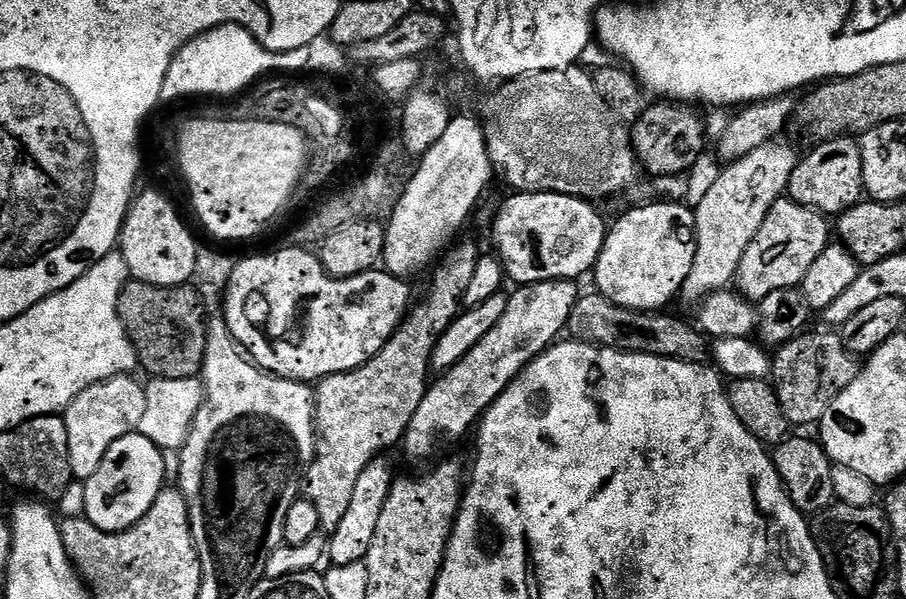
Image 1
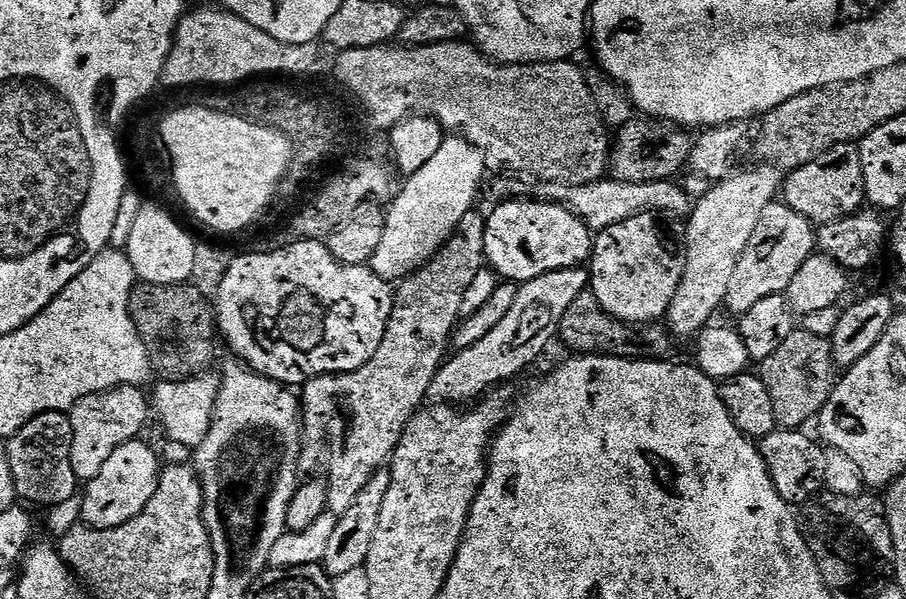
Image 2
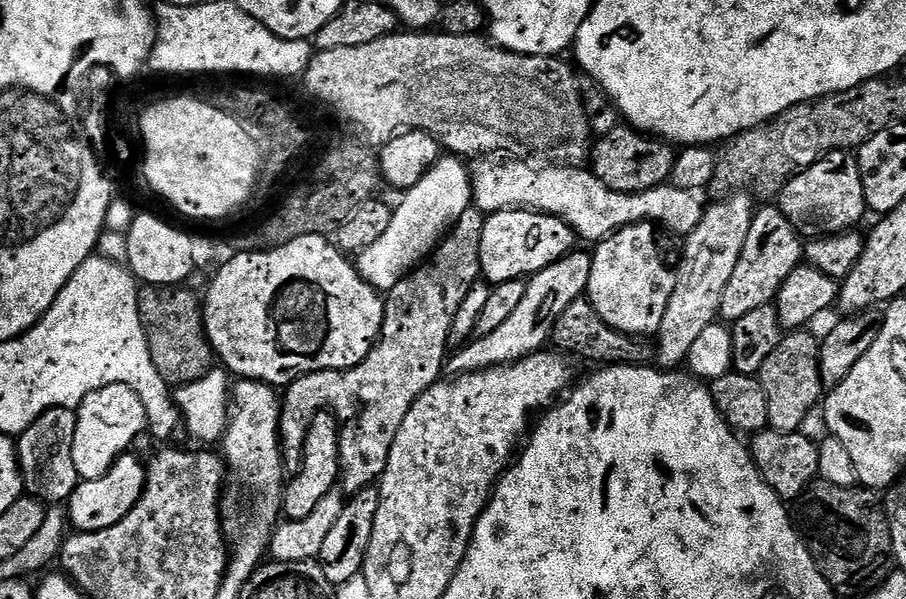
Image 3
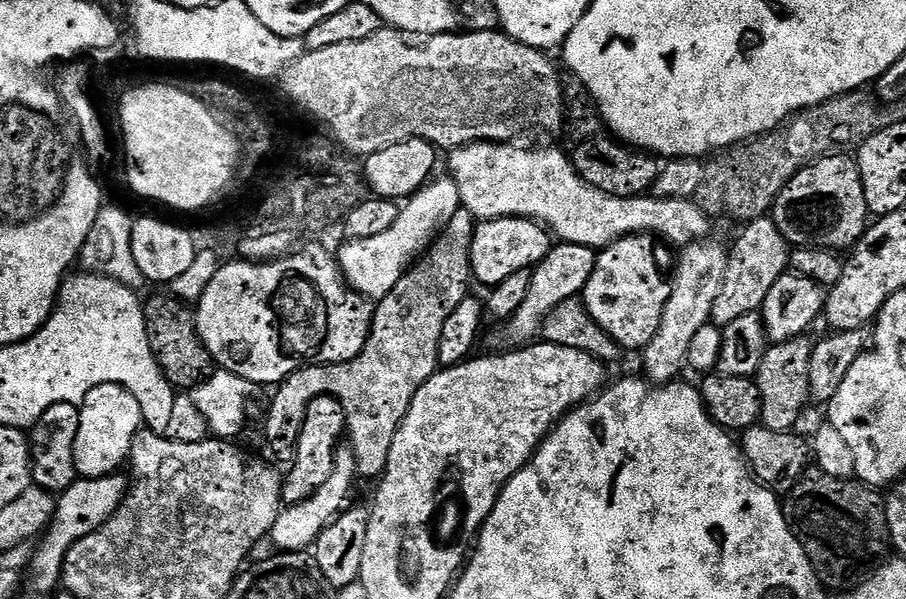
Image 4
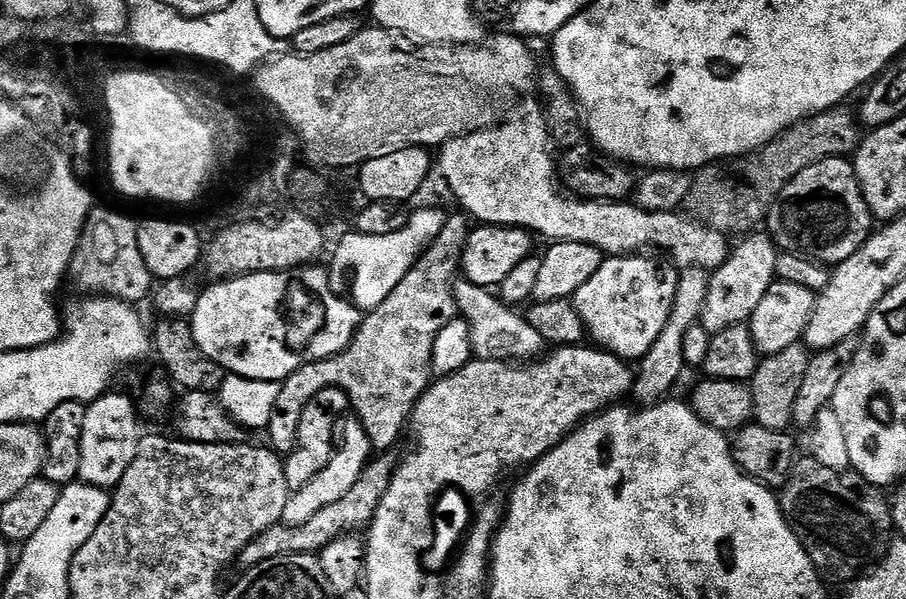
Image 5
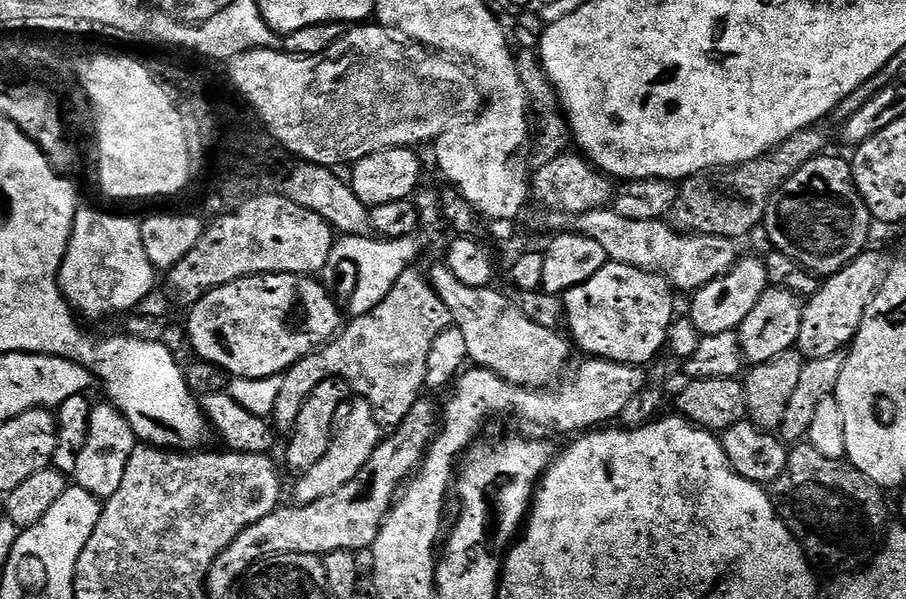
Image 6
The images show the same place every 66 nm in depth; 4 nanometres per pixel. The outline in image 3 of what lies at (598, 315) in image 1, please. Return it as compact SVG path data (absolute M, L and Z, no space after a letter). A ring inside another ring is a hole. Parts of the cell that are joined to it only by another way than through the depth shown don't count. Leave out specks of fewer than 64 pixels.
M586 298L570 302L564 313L556 320L550 337L551 343L561 353L573 352L584 360L597 360L597 365L609 364L638 364L648 366L657 359L657 345L651 339L641 339L639 336L631 336L622 330L614 330L602 318L598 318L598 310Z

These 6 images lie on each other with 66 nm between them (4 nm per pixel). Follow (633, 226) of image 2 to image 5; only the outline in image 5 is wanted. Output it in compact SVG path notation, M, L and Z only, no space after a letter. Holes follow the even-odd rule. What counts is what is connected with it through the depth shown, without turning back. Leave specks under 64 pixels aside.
M648 254L608 256L600 269L575 294L574 303L584 331L606 352L639 362L657 341L670 318L676 297L677 273L663 268Z

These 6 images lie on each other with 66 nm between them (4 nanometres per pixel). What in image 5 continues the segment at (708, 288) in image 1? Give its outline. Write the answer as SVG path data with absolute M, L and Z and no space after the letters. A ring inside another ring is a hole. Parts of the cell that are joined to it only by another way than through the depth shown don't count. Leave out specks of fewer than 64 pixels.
M700 266L685 268L679 273L676 281L676 297L670 318L667 319L666 326L663 327L657 341L639 361L630 393L631 399L634 398L635 400L633 401L635 405L652 407L661 402L671 393L669 391L675 386L683 370L686 370L684 355L682 354L682 341L690 326L699 321L702 306L706 302L709 279L709 273Z

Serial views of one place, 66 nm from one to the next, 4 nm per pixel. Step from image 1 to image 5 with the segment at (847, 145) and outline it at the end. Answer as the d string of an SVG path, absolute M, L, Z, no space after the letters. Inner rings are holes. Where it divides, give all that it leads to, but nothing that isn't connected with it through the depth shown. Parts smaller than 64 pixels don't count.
M842 156L806 166L778 194L766 221L767 235L781 253L792 253L825 266L835 266L850 258L873 231L874 217L860 189L856 165Z

